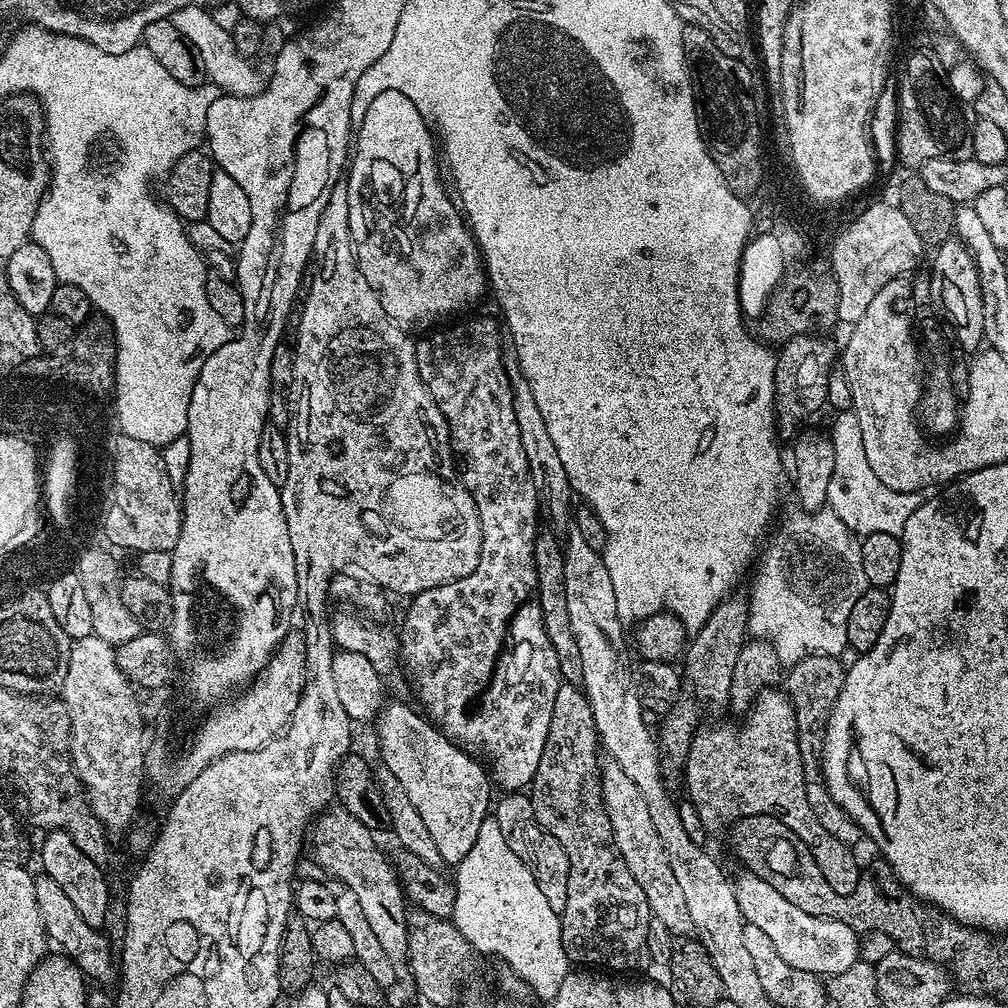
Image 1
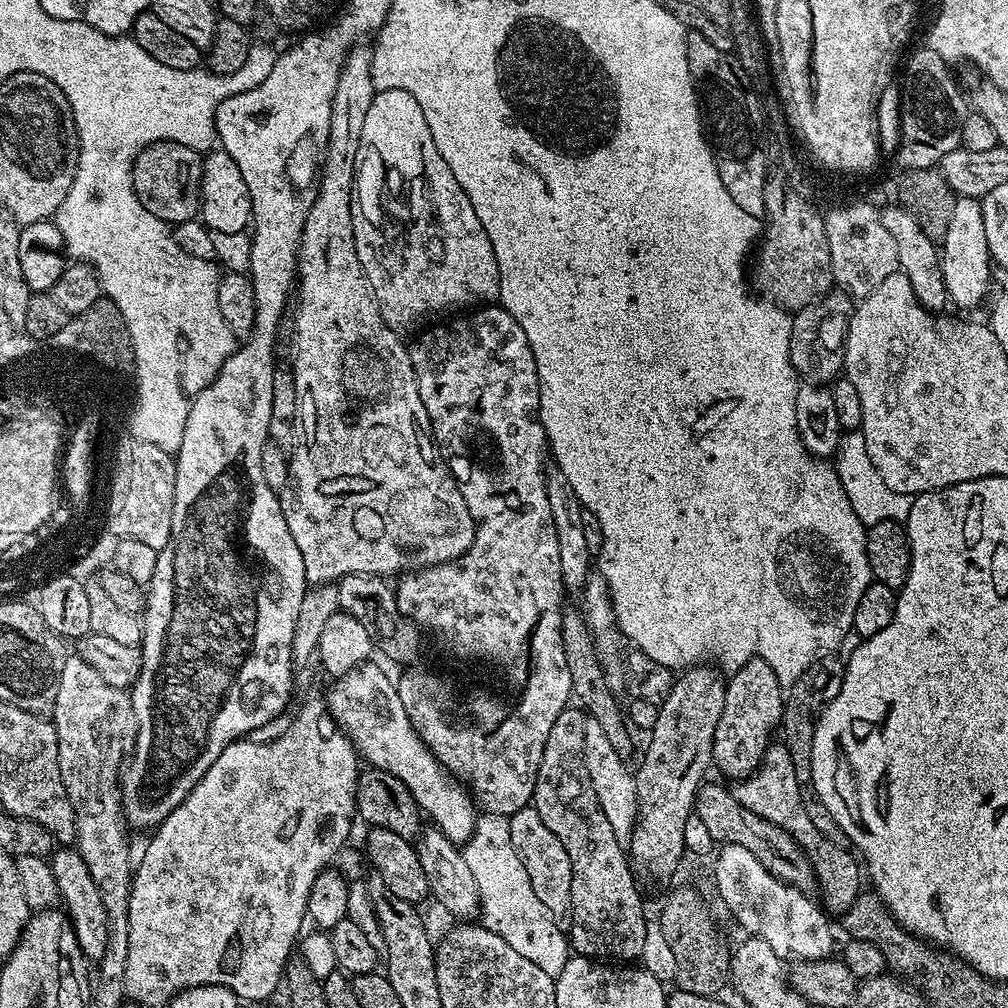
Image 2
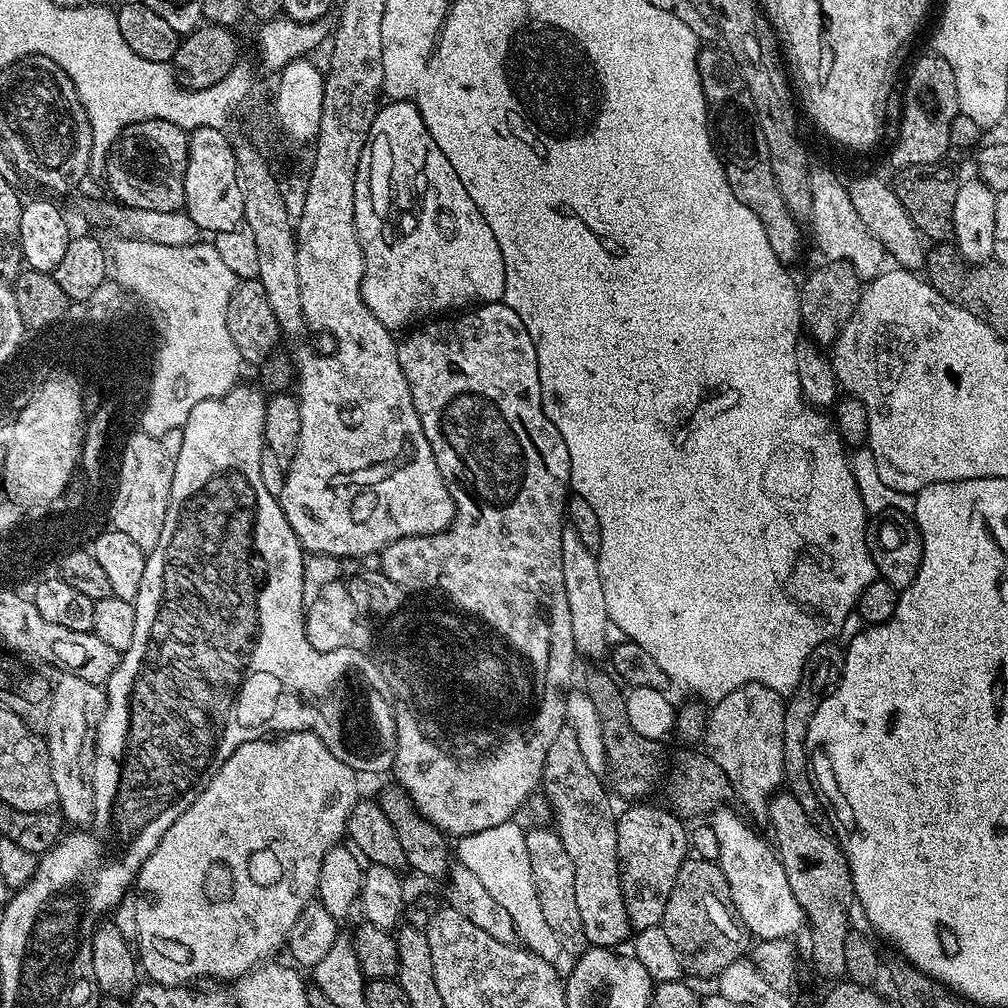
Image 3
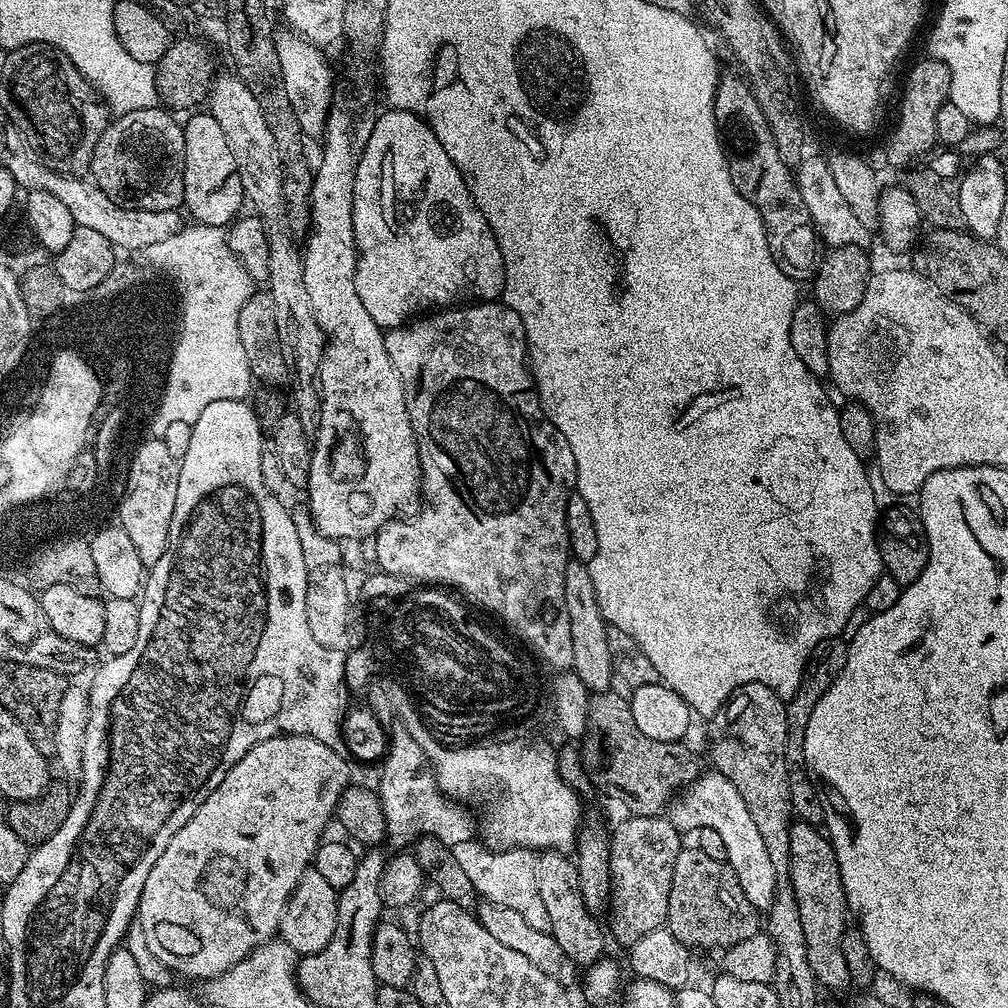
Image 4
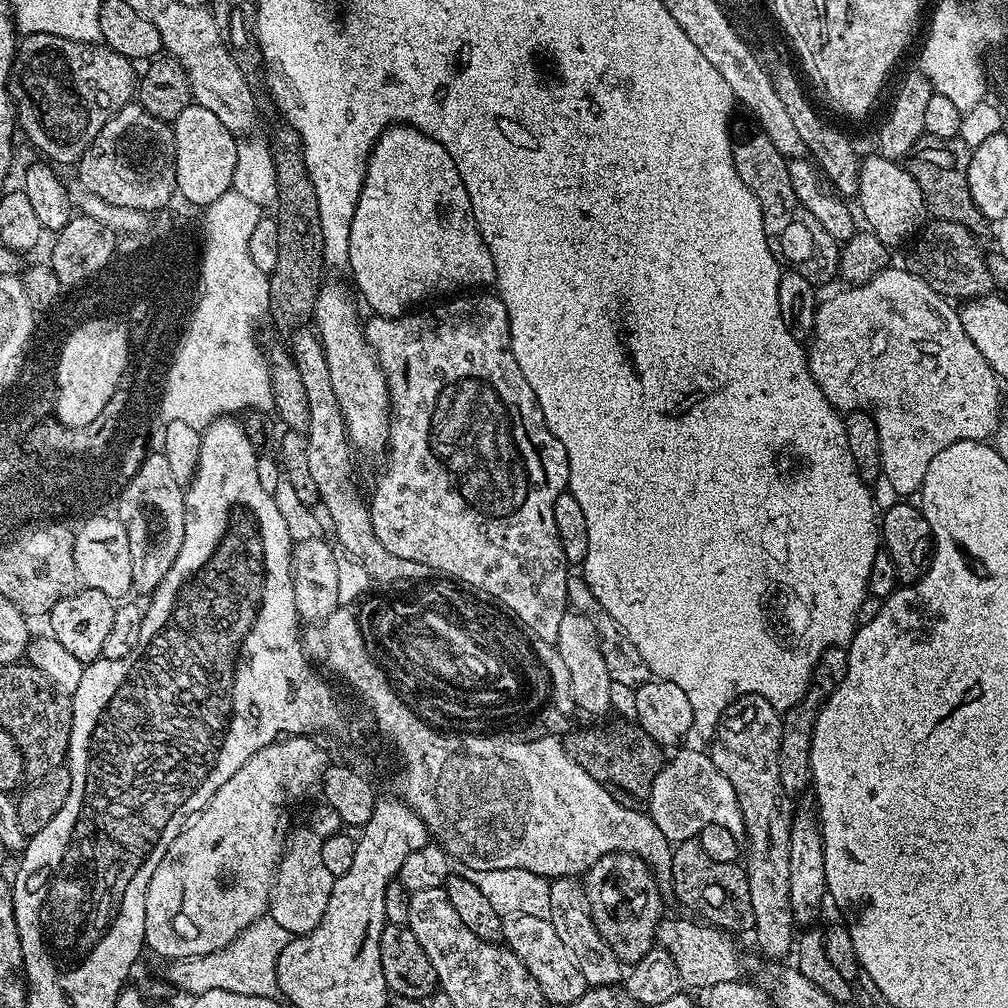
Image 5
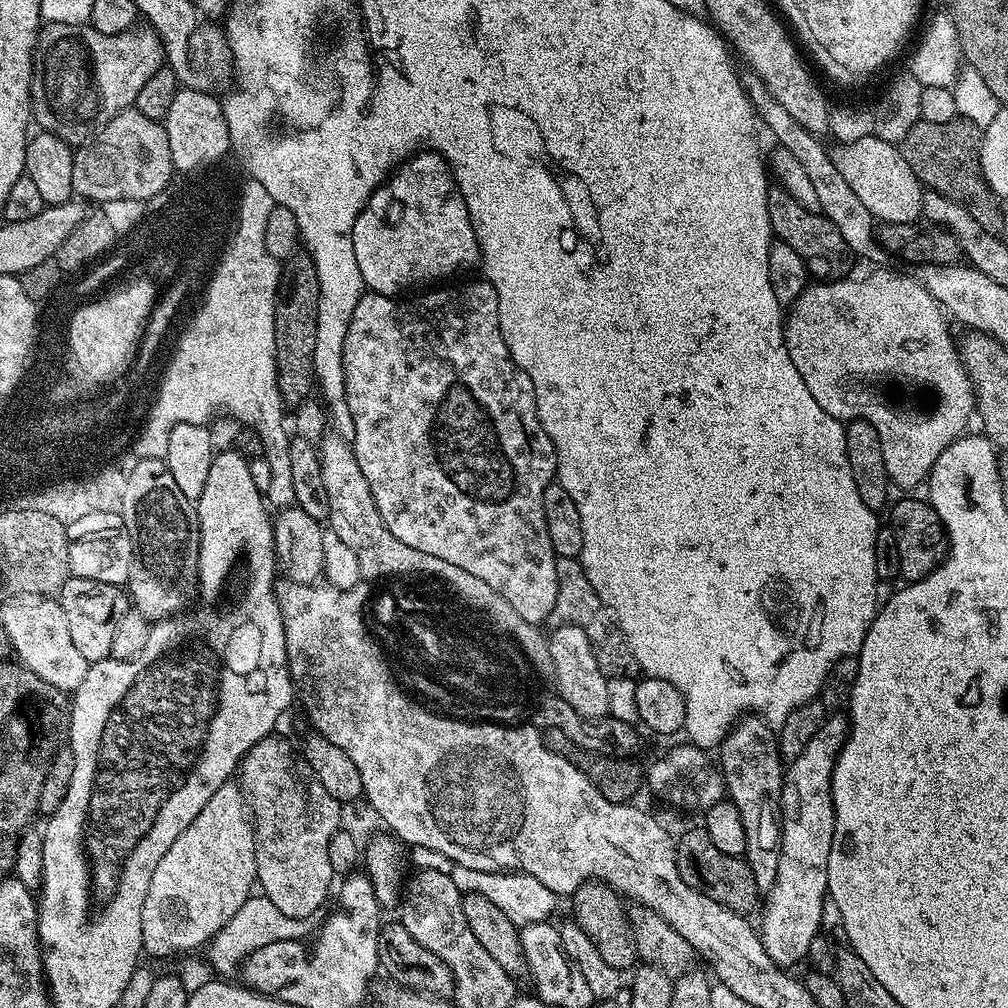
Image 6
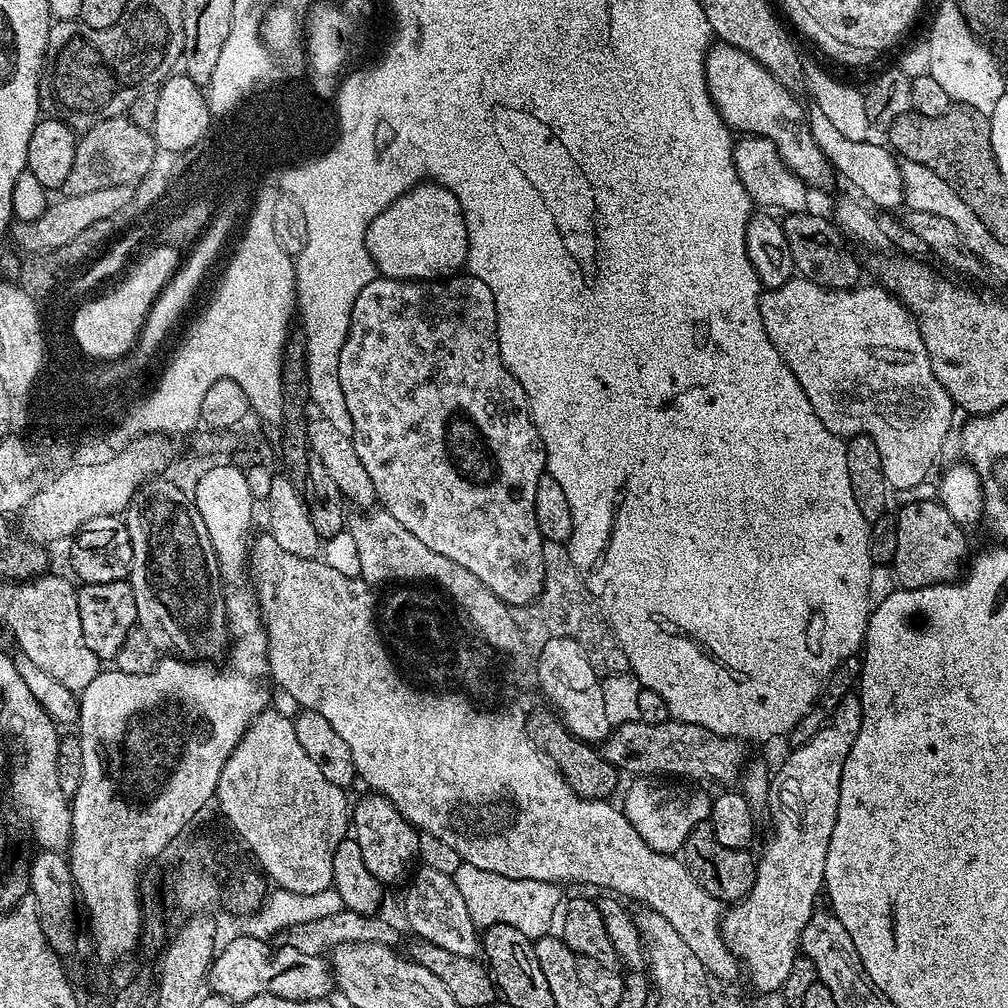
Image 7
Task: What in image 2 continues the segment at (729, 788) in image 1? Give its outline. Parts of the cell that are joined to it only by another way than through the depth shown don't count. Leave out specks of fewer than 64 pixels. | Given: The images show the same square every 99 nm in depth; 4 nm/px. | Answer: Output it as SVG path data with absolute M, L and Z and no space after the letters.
M769 743L760 767L752 775L743 777L737 784L740 785L735 785L736 797L738 802L742 802L742 806L746 806L746 810L754 810L754 814L769 818L793 816L796 819L794 835L802 846L802 850L810 858L812 869L816 872L819 891L824 891L825 901L823 900L823 903L825 905L833 904L836 908L841 907L840 909L855 904L857 896L862 891L862 885L860 885L860 876L862 880L861 861L848 848L830 842L830 838L826 838L826 834L822 834L822 830L818 830L818 826L814 826L810 814L806 814L806 806L802 802L794 762L790 759L790 750L786 750L784 743Z

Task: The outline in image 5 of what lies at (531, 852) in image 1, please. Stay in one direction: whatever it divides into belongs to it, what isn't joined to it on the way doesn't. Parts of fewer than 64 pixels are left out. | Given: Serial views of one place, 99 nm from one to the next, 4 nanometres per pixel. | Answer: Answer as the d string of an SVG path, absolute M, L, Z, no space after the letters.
M555 877L550 883L550 914L547 919L571 954L589 987L617 985L623 977L622 962L617 959L610 946L598 934L593 919L590 918L585 902L583 885L575 877Z

